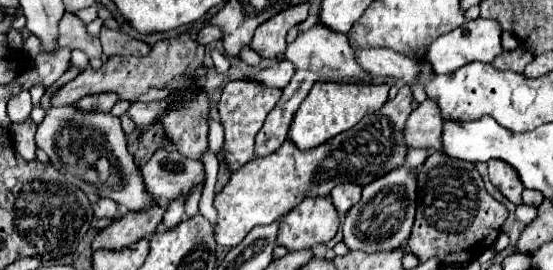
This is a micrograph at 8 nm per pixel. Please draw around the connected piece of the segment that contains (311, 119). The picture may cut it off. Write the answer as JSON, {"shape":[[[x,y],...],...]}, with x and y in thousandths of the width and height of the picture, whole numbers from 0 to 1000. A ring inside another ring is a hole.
{"shape":[[[575,304],[564,319],[553,370],[542,385],[539,415],[532,422],[532,444],[521,481],[524,526],[535,533],[542,556],[571,548],[575,533],[593,526],[608,496],[633,481],[644,467],[658,430],[687,407],[702,363],[705,319],[698,311],[608,311],[608,304]]]}

